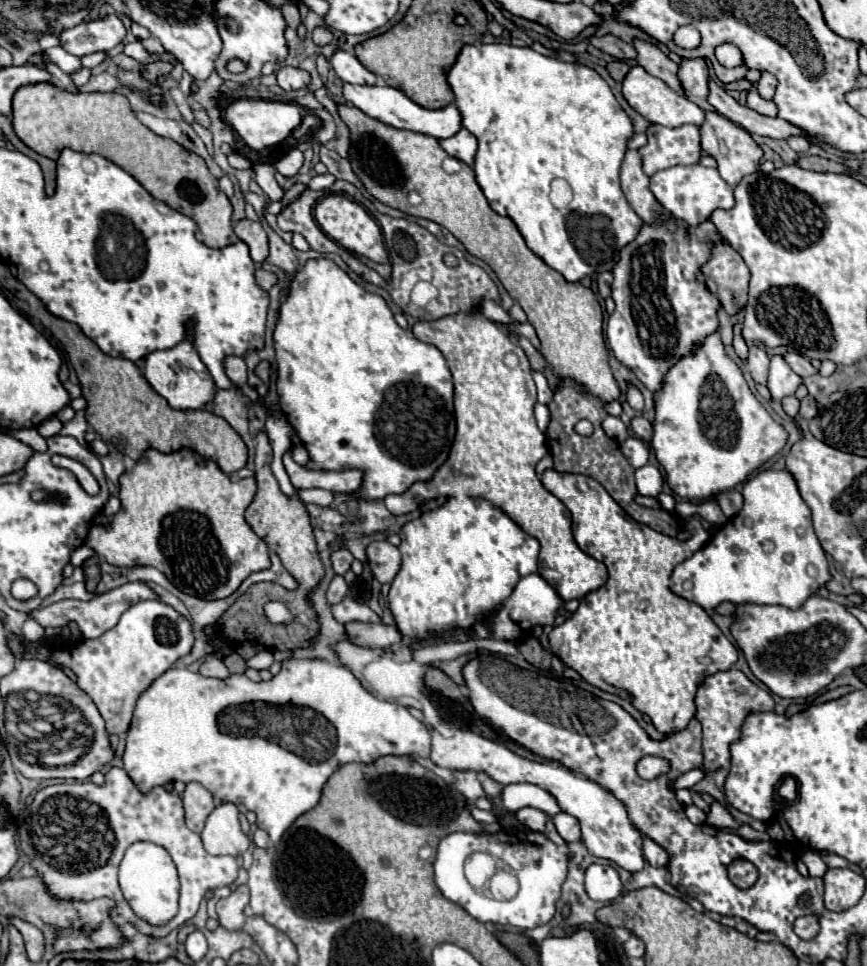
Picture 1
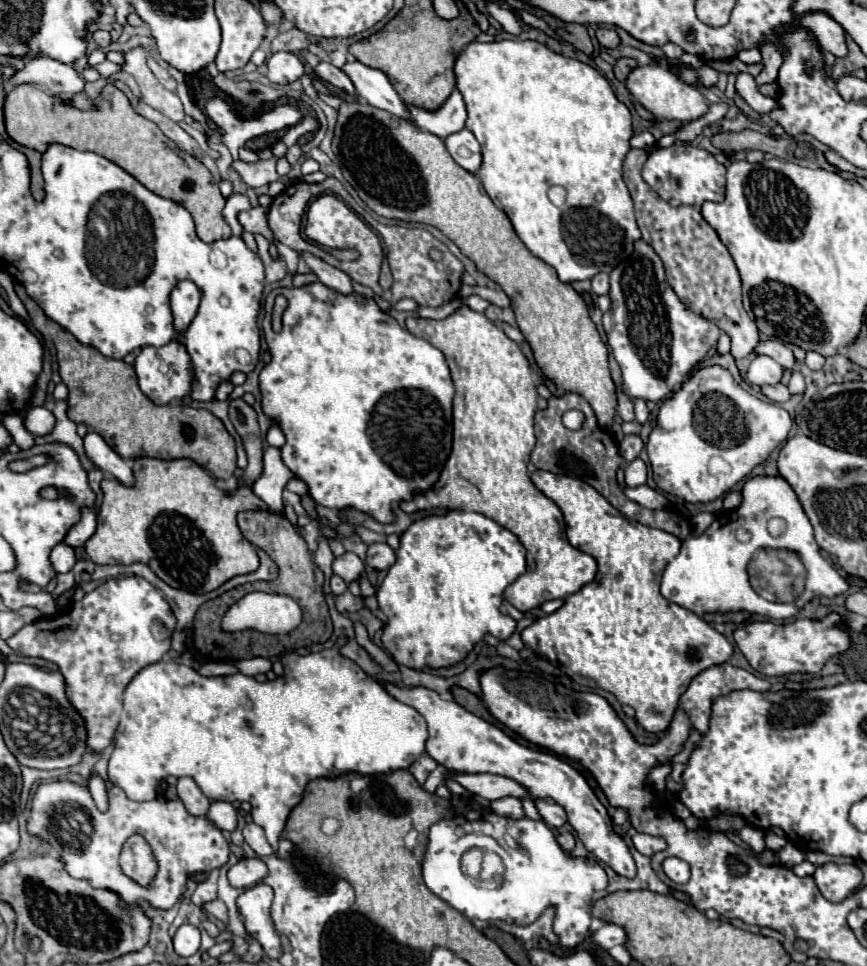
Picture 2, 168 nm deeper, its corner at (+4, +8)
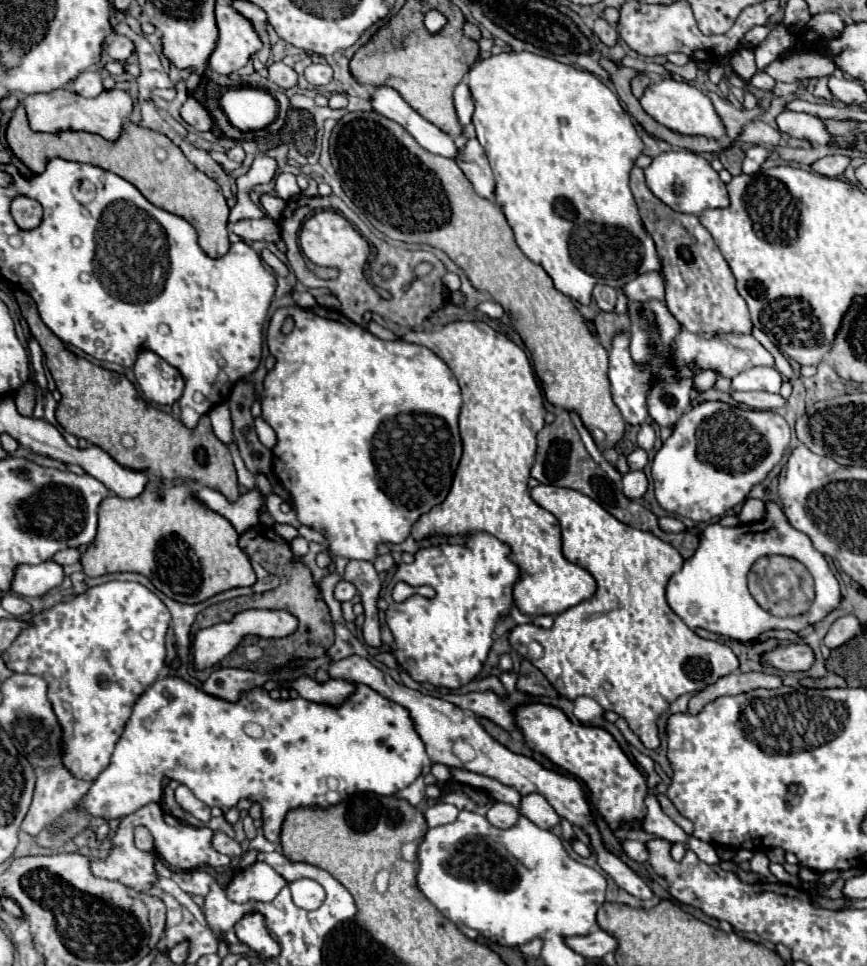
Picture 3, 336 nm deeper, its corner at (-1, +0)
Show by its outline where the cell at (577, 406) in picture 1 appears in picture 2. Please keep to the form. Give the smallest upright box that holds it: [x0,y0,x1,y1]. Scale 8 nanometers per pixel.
[531,393,691,541]

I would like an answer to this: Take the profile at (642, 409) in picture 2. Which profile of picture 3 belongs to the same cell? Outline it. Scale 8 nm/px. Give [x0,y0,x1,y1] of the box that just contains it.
[638,423,656,451]

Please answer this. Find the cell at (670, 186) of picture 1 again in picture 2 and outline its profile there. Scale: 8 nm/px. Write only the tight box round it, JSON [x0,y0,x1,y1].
[643,143,725,207]

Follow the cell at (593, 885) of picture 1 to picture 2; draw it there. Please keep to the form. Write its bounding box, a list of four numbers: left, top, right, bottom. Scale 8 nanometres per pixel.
[423,815,607,949]

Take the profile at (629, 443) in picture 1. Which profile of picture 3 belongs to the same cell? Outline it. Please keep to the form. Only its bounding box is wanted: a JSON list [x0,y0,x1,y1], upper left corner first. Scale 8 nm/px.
[628,447,648,471]

